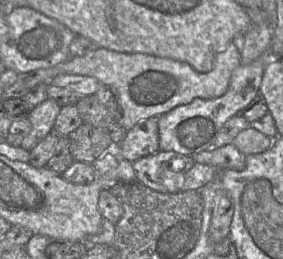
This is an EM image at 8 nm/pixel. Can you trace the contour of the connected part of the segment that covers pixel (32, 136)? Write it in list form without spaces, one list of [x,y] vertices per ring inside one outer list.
[[[47,98],[29,111],[27,115],[31,122],[31,131],[23,139],[20,147],[30,152],[39,142],[52,132],[56,117],[61,108],[62,107],[56,101]]]

